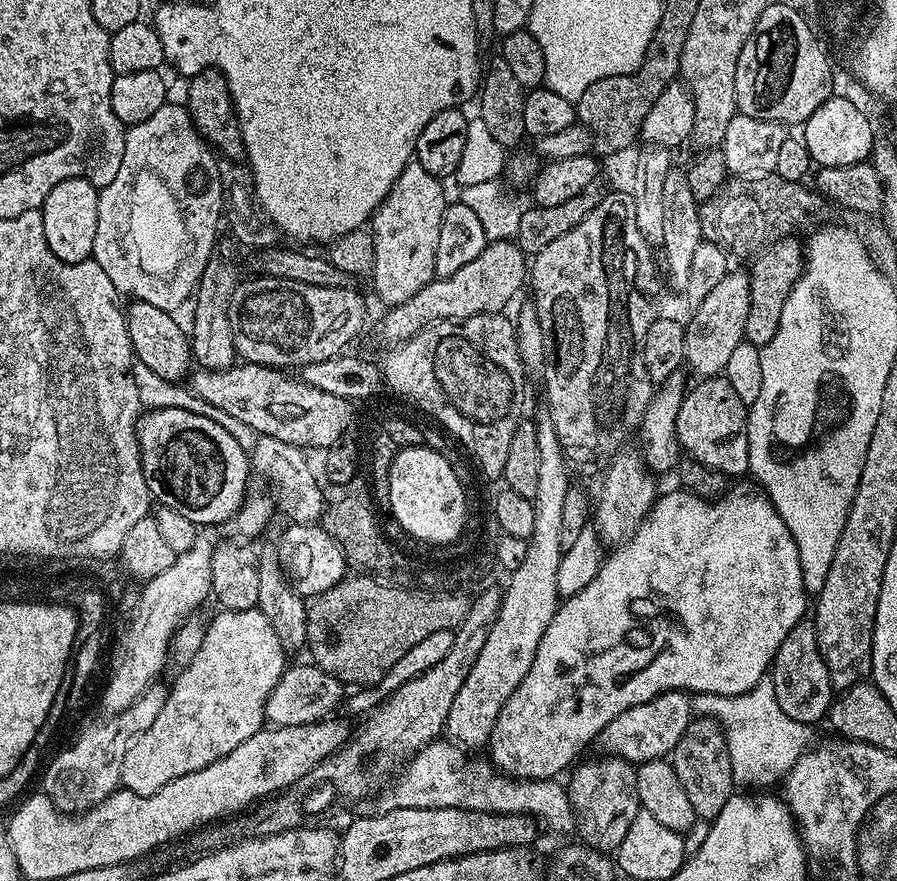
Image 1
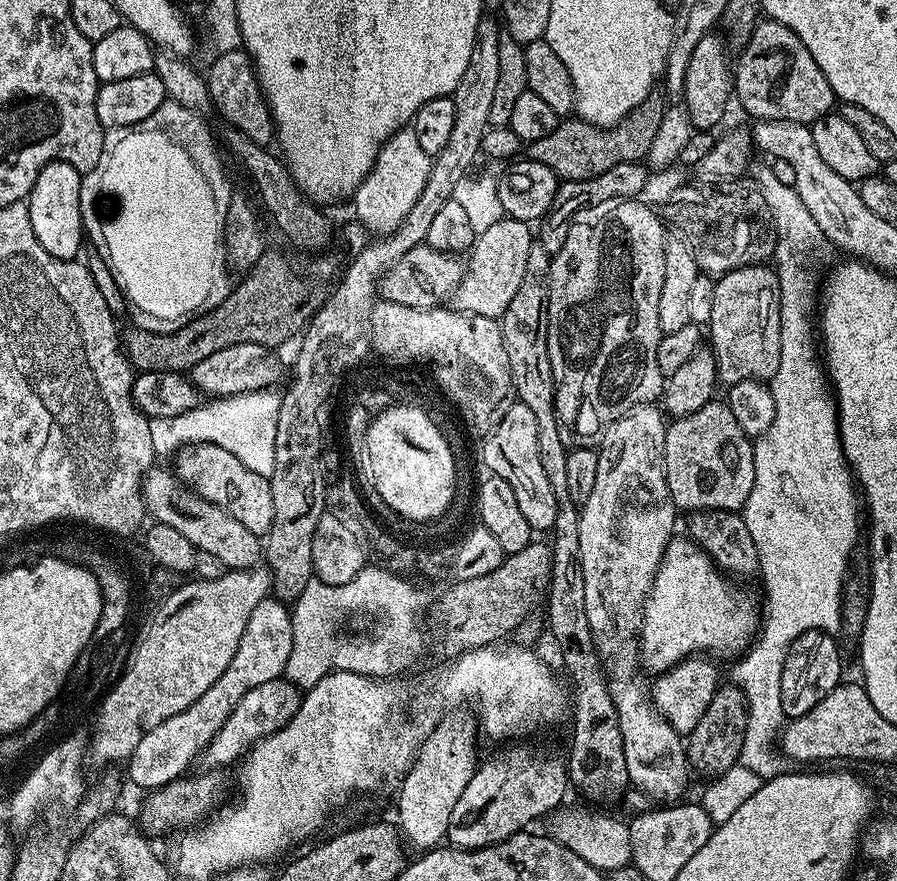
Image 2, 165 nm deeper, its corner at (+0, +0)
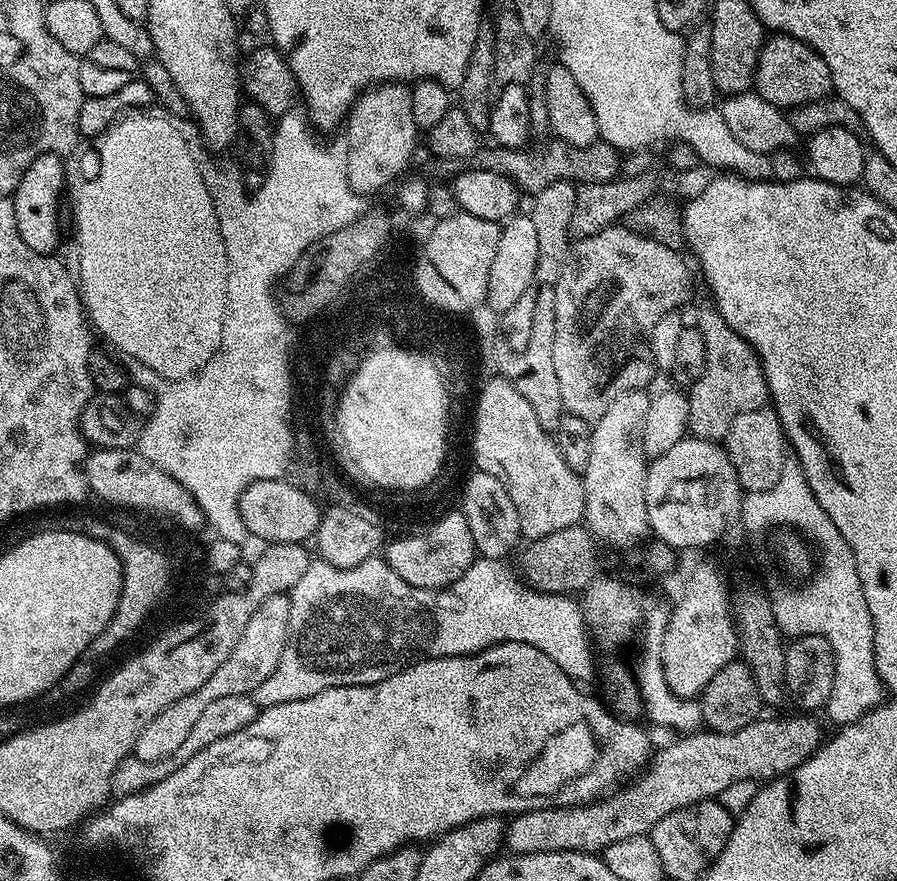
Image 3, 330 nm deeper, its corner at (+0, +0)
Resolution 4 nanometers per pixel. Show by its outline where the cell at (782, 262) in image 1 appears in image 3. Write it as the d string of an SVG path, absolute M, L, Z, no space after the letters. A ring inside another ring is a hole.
M714 306L700 308L699 330L706 342L706 370L702 378L690 386L689 433L703 440L723 441L728 434L730 422L746 410L758 410L769 403L768 383L756 357L756 351L738 333L729 328L722 314Z

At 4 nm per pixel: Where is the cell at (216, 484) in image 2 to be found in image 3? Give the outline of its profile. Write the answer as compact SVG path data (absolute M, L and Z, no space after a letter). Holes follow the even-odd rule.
M287 479L259 480L240 495L240 513L249 537L264 540L268 544L304 544L311 541L320 525L321 505L316 505L317 497L305 490L299 483L287 484Z

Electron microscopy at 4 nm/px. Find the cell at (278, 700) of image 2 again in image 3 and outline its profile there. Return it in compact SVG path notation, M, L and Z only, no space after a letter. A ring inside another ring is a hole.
M229 694L226 698L217 698L215 702L210 702L210 706L206 706L206 710L202 710L198 722L194 722L194 730L190 730L190 735L182 741L182 746L178 746L178 750L174 750L174 754L170 754L158 762L142 762L135 754L122 761L118 770L114 770L113 793L117 797L138 794L142 790L162 782L162 778L170 778L170 774L174 774L174 770L178 770L178 766L190 762L190 758L194 758L194 754L198 754L200 750L206 750L206 746L210 746L213 742L218 742L218 738L226 738L238 730L250 726L250 722L254 722L257 711L256 701L251 695Z

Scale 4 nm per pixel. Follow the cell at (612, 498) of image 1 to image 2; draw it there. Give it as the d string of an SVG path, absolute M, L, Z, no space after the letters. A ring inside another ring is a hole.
M655 403L640 404L636 408L631 408L624 416L614 421L612 425L603 433L602 439L598 444L598 475L594 478L594 490L590 494L590 498L586 498L586 502L579 509L580 525L578 526L578 539L581 547L580 562L582 566L582 575L585 578L586 584L586 616L589 619L590 630L595 644L595 650L599 653L599 658L602 661L603 667L606 669L607 675L611 677L607 681L610 698L613 699L614 706L617 708L618 725L621 726L622 746L624 747L626 758L626 770L629 772L628 783L637 792L644 793L652 802L676 802L681 799L680 796L684 792L684 787L688 784L688 776L690 777L690 765L688 763L688 754L686 751L685 741L682 739L681 733L674 730L674 726L670 726L670 722L666 722L666 718L662 718L662 714L652 704L650 695L650 684L646 679L636 676L636 660L638 661L638 633L642 627L642 613L644 603L648 601L648 592L652 589L652 583L656 577L656 571L660 569L660 563L664 557L664 552L668 548L668 543L674 539L672 532L676 528L676 516L678 517L678 509L676 503L670 498L670 490L666 486L666 470L664 469L664 447L666 446L666 416L663 411Z

